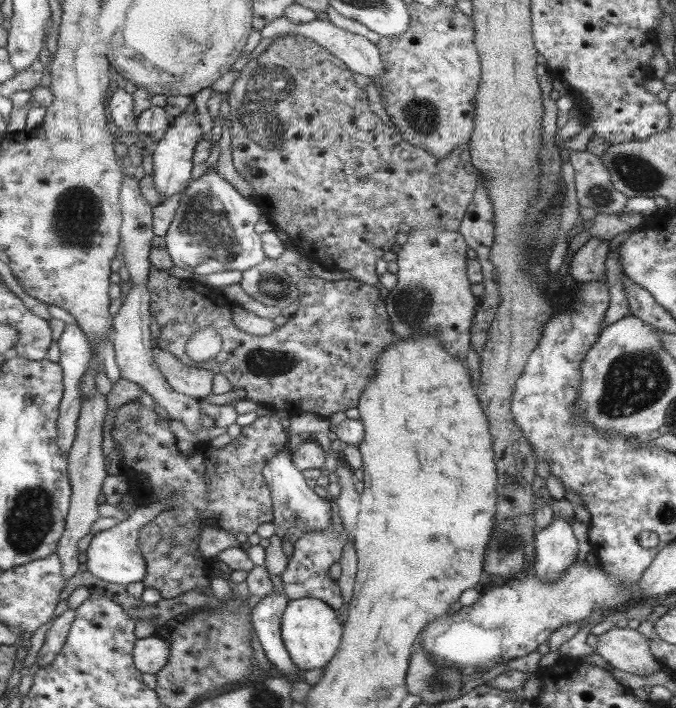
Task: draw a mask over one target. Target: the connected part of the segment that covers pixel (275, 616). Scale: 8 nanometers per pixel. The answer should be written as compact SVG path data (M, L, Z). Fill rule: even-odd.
M271 593L262 598L250 609L250 621L253 622L255 636L263 649L267 661L285 677L295 677L299 670L289 658L284 641L280 637L280 618L288 605L288 596Z

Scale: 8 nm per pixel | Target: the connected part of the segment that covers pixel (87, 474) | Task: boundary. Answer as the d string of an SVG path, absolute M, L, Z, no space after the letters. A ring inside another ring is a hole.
M94 392L88 400L83 401L76 439L68 454L73 496L68 516L68 526L58 546L58 555L64 567L64 578L67 580L73 579L73 576L78 574L79 568L81 568L81 562L79 562L79 540L83 540L91 532L93 524L102 516L99 497L103 494L101 488L103 488L106 476L105 452L103 452L105 409L106 395L99 392Z

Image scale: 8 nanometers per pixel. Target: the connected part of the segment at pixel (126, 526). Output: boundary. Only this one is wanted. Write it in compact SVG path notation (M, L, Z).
M170 494L165 501L154 502L146 507L137 506L135 510L129 512L128 517L123 522L119 522L111 529L97 533L92 538L86 552L87 561L85 563L89 572L111 585L118 584L125 587L134 582L142 582L147 573L147 567L145 566L143 552L139 548L141 528L165 507L170 507L173 499L174 494Z

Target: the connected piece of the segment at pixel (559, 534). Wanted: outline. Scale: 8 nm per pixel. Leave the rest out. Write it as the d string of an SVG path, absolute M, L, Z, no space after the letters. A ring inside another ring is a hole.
M564 518L551 520L547 527L536 532L532 545L535 547L533 571L541 582L559 580L575 563L577 542Z

